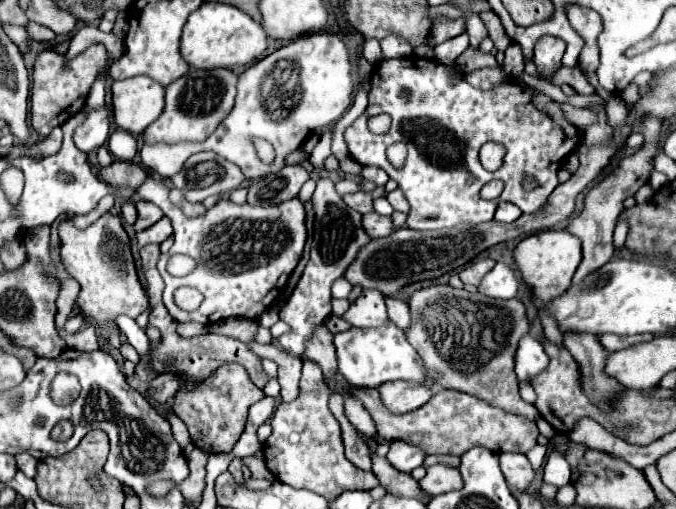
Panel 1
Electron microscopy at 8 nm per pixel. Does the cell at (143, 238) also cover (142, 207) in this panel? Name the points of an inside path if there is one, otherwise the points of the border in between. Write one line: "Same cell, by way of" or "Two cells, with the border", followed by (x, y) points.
Two cells, with the border (137, 231), (143, 231), (147, 228), (153, 227), (153, 224), (159, 223), (159, 220), (162, 220), (165, 216)

